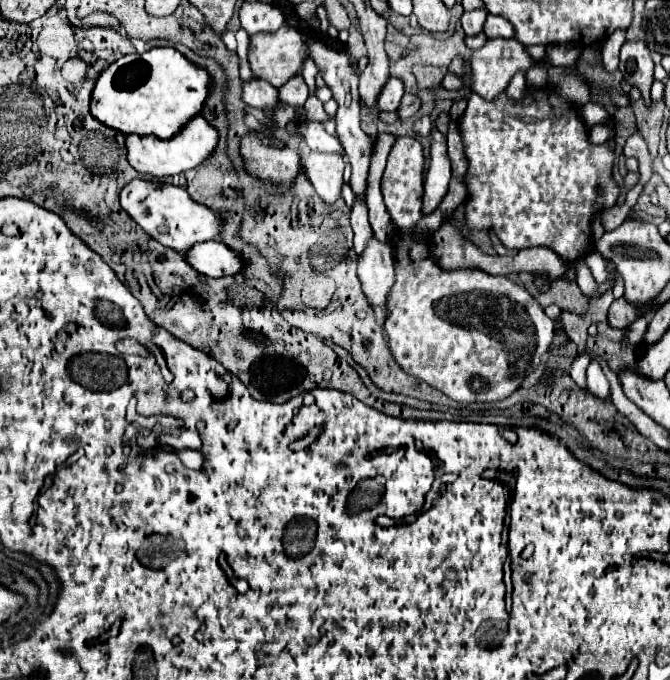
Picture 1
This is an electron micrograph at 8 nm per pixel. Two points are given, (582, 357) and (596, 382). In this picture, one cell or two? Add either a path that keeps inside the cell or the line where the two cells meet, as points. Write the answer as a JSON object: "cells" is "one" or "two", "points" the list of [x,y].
{"cells":"two","points":[[587,389],[586,369],[587,366],[590,364],[593,355]]}

